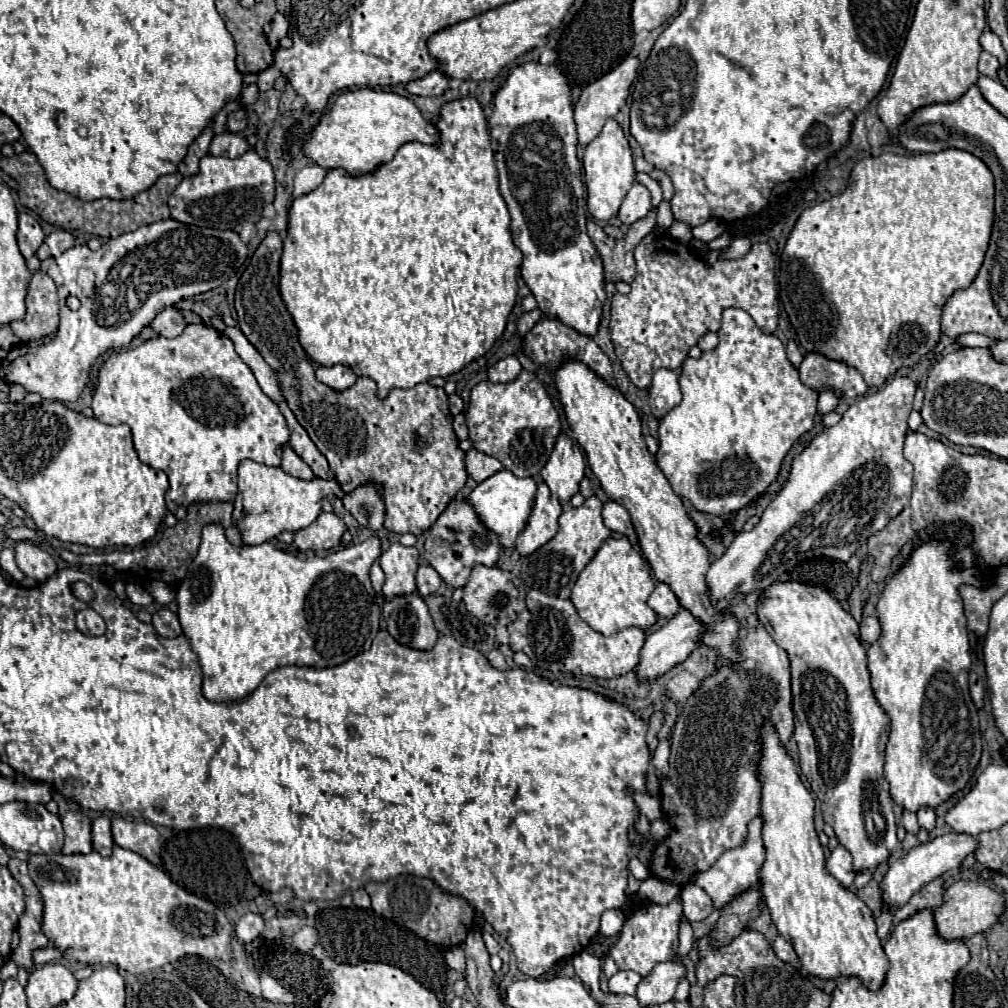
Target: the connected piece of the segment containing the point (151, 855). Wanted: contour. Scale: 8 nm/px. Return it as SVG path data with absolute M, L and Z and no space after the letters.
M113 817L111 819L111 829L113 829L113 841L129 851L139 853L145 857L149 863L159 865L159 853L161 853L161 843L159 843L159 831L145 821L125 821L123 817Z

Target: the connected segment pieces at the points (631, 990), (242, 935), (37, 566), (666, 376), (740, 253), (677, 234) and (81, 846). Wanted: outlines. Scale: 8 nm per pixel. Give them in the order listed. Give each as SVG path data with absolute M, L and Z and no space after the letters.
M617 971L609 979L609 991L617 995L635 995L641 977L635 971Z
M245 913L237 923L235 923L235 939L239 943L251 943L259 933L263 931L263 917L257 913Z
M21 541L15 547L15 559L17 559L19 569L27 577L35 579L37 583L45 583L49 577L53 577L57 573L55 559L47 551L43 551L41 547L37 547L33 543Z
M659 369L653 375L653 383L649 387L649 407L651 413L661 421L665 413L669 413L681 401L681 391L677 383L677 373L669 369Z
M737 237L729 247L719 253L719 259L741 259L751 249L751 241L747 237Z
M675 221L675 223L667 229L667 235L673 237L675 241L679 241L679 243L689 243L689 241L693 239L691 227L689 227L689 225L683 225L683 223L679 223L679 221Z
M67 811L63 817L63 853L91 853L91 819L81 811Z

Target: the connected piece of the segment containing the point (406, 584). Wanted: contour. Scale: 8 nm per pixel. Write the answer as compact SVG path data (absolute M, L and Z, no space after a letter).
M401 543L391 545L383 551L379 565L385 573L383 595L387 601L415 593L415 569L417 569L419 553L415 547L403 547Z

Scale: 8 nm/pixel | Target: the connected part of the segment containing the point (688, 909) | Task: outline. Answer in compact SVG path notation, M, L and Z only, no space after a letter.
M687 883L681 889L681 901L683 901L683 913L687 919L705 919L715 909L711 897L701 887L691 883Z

